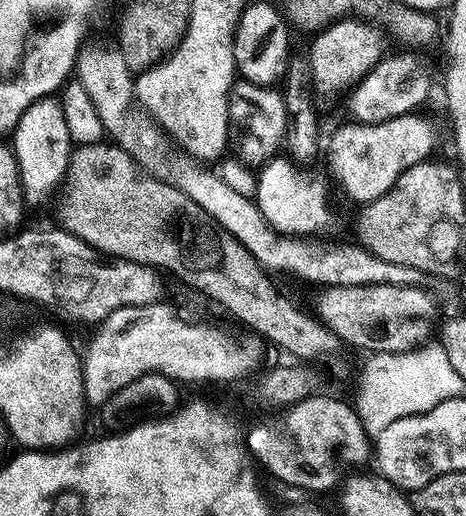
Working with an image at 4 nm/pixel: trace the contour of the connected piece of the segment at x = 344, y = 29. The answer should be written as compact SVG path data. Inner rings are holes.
M349 16L324 27L315 35L306 53L308 71L312 74L312 89L324 98L347 95L385 57L384 40L368 20Z

